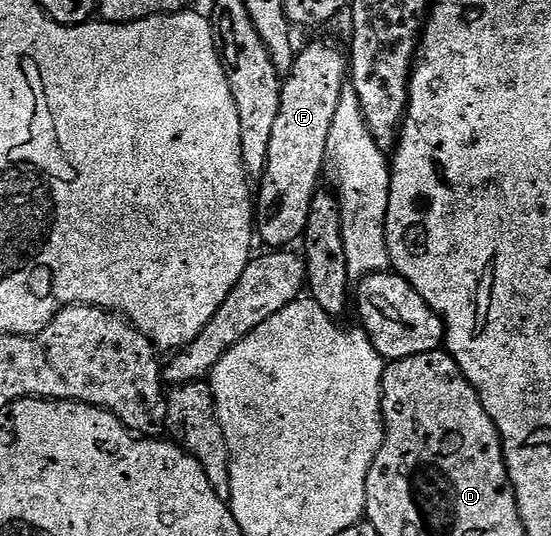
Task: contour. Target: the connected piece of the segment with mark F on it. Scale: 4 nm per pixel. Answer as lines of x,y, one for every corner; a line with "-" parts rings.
310,43
294,57
294,67
285,76
280,97
280,113
276,113
276,125
272,128
272,142
268,147
266,169
260,176
262,188
256,191
256,235
270,249
286,249
303,238
308,225
308,213
312,209
314,194
320,189
322,166
328,163
328,133
332,129
332,117
336,117
336,105
348,87
348,55
330,43

